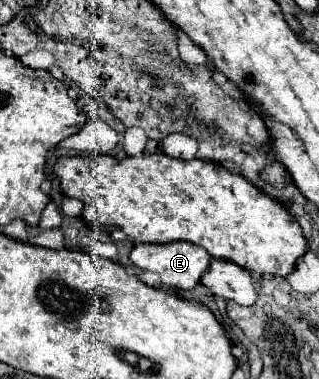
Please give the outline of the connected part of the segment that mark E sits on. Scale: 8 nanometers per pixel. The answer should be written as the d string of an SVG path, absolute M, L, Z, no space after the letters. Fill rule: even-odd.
M171 241L171 243L137 243L129 255L131 263L141 267L143 271L153 271L161 277L163 285L177 287L177 289L193 289L203 271L209 267L209 253L199 245L187 241Z

